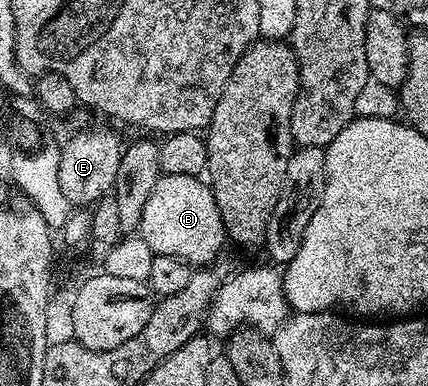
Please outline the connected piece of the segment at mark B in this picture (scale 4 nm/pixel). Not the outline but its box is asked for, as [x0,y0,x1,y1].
[137,174,228,266]

